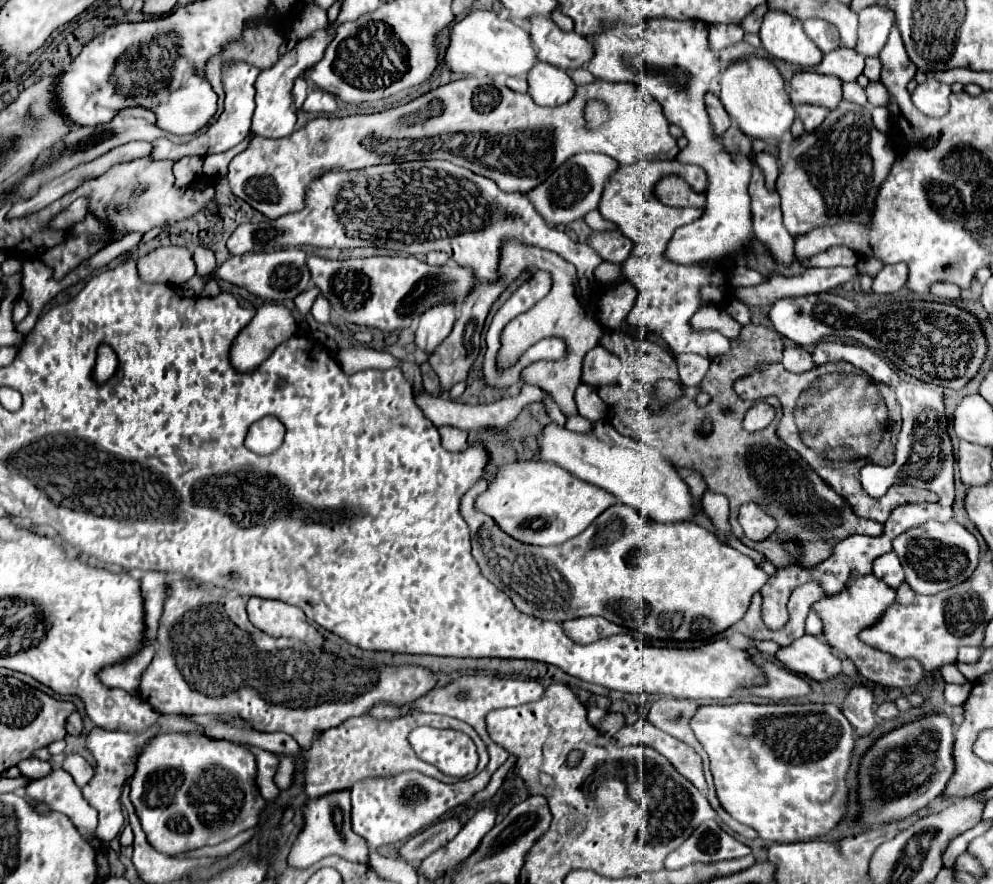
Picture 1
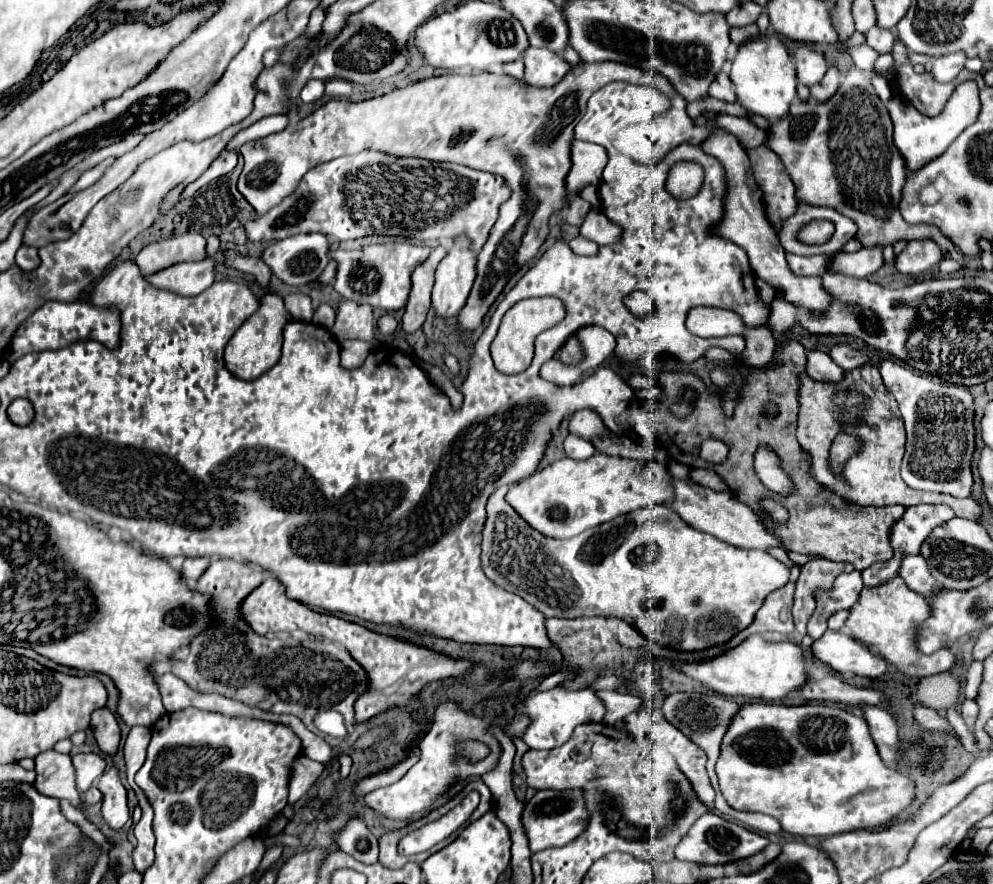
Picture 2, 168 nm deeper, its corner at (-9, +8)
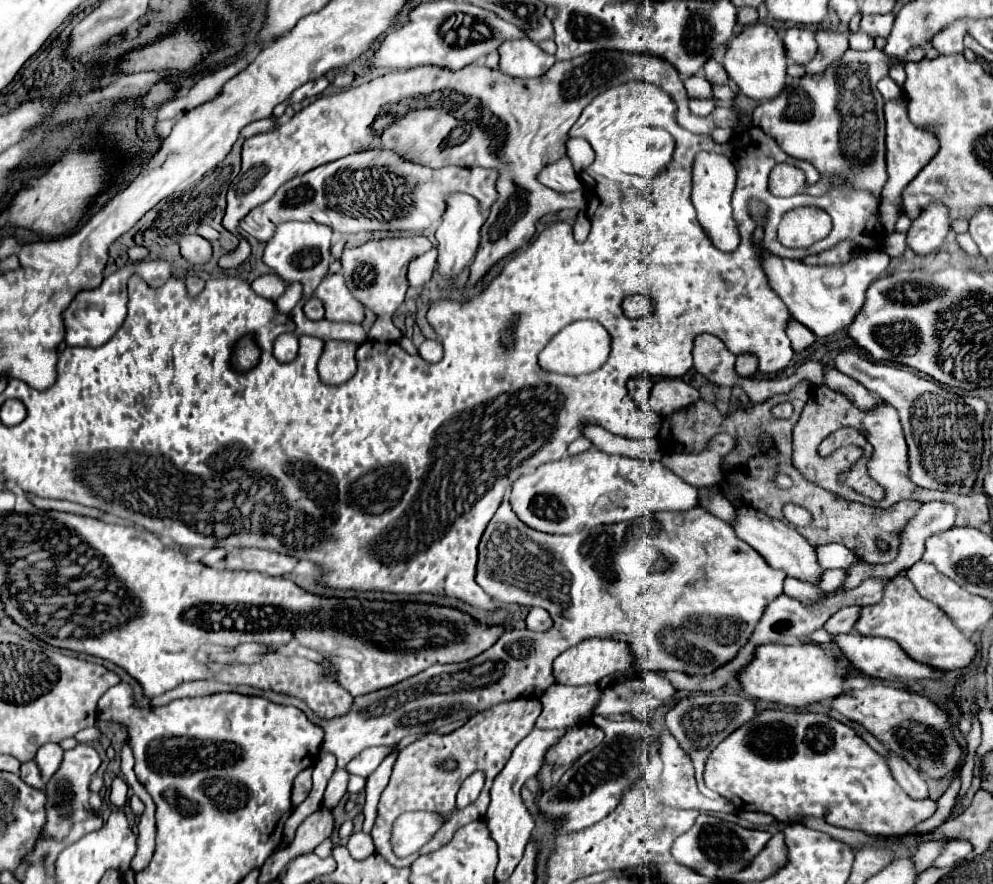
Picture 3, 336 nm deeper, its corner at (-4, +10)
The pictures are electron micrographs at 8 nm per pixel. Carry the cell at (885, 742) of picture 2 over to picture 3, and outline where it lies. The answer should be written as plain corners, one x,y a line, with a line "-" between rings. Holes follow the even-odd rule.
887,751
885,761
887,761
893,777
897,779
897,783
899,783
911,797
915,797
915,799
927,797
927,785
925,785
921,773
919,773
915,767
911,767
903,757
897,757
897,753
893,753
893,751

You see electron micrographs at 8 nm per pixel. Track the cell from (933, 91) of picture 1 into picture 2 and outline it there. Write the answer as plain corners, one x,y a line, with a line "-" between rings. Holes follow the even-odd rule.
962,51
954,53
954,55
942,55
942,57
938,57
934,61
930,73
934,75
936,81
948,83
948,81
952,81
962,71
964,61
966,61
966,55
962,55

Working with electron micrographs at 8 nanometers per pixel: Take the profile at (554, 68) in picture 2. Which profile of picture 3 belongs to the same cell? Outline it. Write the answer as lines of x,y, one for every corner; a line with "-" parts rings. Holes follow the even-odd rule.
527,37
517,41
505,41
505,45
501,45
499,49
499,55
501,71
511,77
541,77
555,65
555,57
547,55

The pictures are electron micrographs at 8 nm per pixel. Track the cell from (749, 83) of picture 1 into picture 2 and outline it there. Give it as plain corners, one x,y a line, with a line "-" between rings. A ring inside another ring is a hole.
776,35
756,37
756,39
750,39
744,45
740,45
738,53
732,61
730,79
734,83
734,91
736,91
740,105
750,113
766,117
768,121
782,119
788,113
790,103
798,97
794,63
788,55
788,49

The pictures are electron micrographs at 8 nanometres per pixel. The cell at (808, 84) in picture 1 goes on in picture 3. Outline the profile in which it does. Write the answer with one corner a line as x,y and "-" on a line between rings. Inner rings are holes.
793,27
787,29
785,35
785,49
787,55
793,63
797,65
807,65
809,61
813,61
815,53
817,53
817,43
815,43
815,33
803,27

